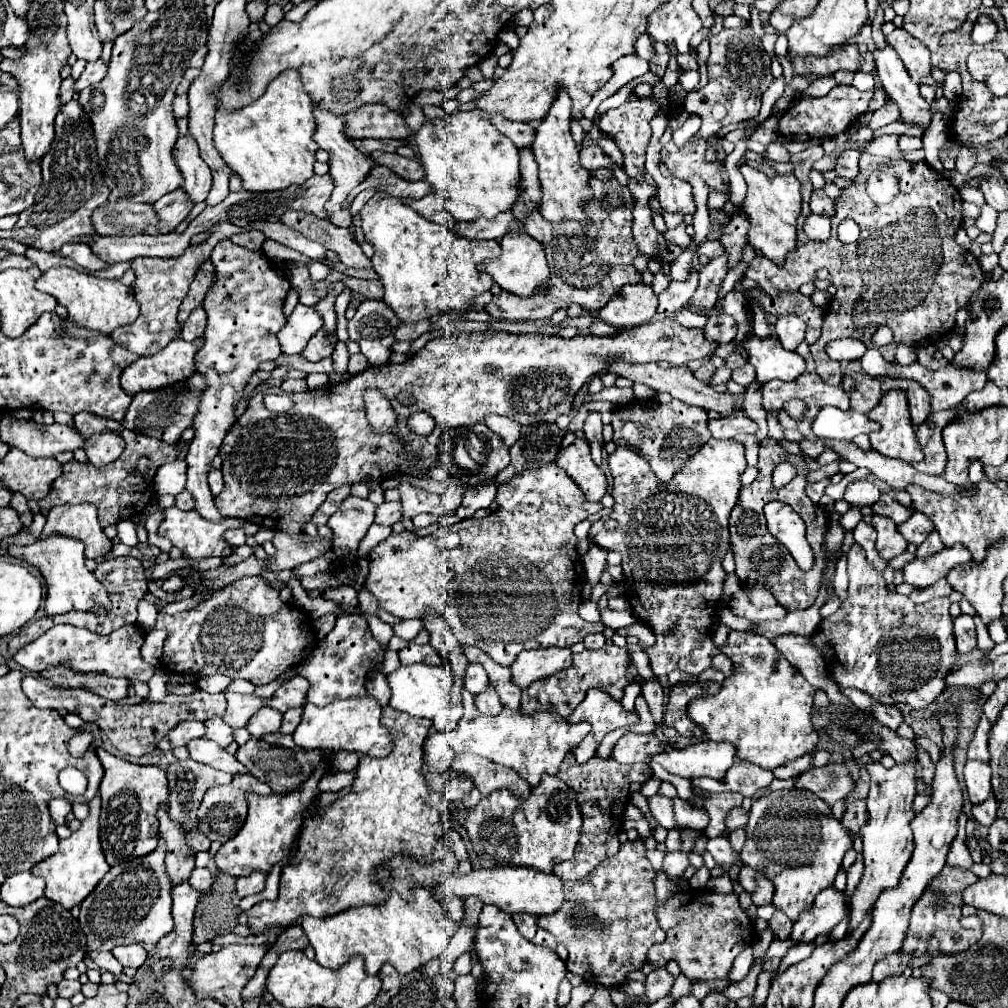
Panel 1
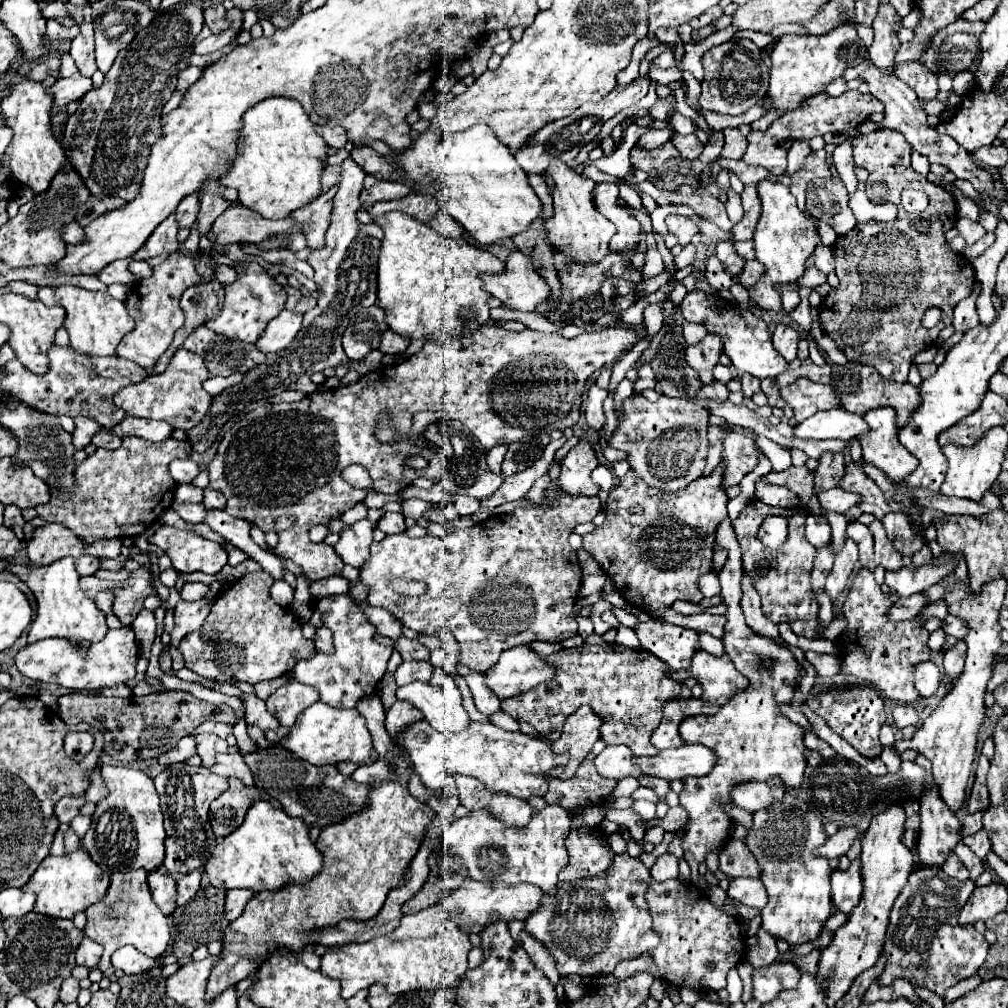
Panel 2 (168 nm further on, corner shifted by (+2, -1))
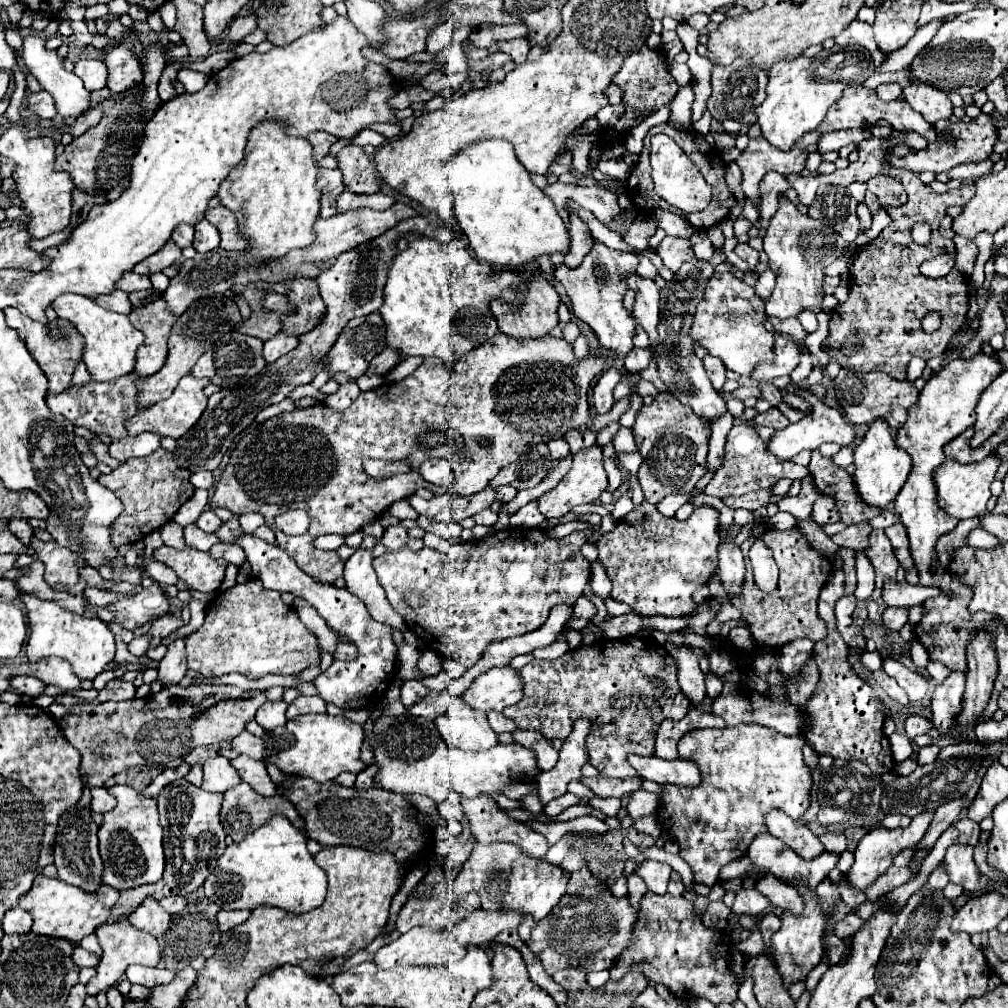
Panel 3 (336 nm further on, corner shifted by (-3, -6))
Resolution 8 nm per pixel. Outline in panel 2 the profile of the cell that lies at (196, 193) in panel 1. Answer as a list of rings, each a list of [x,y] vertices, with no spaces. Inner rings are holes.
[[[189,195],[175,209],[175,219],[177,219],[179,229],[191,227],[195,223],[195,217],[197,217],[197,201],[199,201],[197,195]]]

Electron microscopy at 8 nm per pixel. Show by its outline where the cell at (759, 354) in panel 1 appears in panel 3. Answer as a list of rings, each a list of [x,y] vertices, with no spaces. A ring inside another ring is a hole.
[[[726,272],[714,274],[708,280],[690,334],[694,342],[708,350],[708,354],[718,356],[728,370],[734,370],[740,376],[750,376],[754,364],[760,364],[760,360],[774,360],[774,334],[764,328],[764,322],[764,302],[754,294],[754,288]]]

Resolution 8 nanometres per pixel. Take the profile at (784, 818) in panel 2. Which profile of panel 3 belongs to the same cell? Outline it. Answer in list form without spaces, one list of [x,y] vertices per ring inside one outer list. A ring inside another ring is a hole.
[[[808,888],[802,894],[802,900],[804,900],[802,916],[794,916],[792,912],[784,912],[782,914],[782,928],[772,936],[772,944],[774,944],[772,960],[776,962],[786,986],[792,986],[794,982],[804,980],[806,974],[822,960],[822,954],[824,954],[824,946],[822,946],[824,912],[822,912],[822,906],[820,906],[822,900],[812,888]]]

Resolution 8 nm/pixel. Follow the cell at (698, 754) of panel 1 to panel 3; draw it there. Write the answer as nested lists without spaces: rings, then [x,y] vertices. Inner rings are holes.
[[[628,756],[630,766],[646,780],[658,784],[684,784],[684,786],[698,786],[700,772],[690,764],[690,760],[662,760],[658,756]]]

